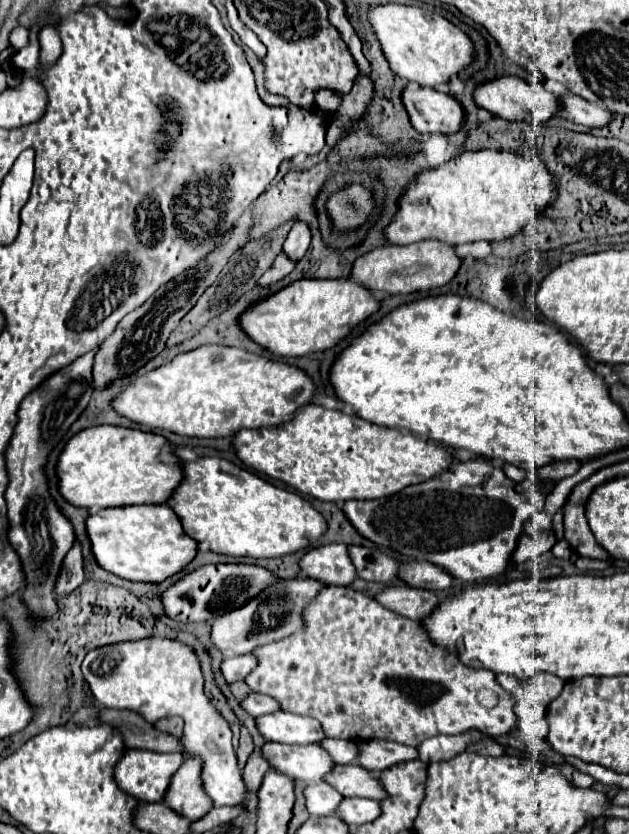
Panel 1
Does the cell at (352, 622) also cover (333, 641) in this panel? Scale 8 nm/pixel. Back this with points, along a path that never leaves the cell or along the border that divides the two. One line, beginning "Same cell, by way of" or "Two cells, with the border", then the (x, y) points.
Same cell, by way of (342, 630)

